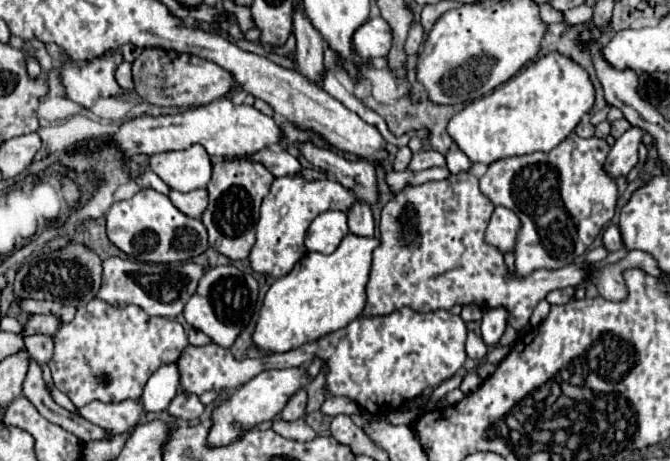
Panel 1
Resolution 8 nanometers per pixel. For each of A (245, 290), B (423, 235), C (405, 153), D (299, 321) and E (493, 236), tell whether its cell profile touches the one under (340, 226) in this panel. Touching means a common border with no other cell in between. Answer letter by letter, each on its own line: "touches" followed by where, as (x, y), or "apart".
A: apart
B: apart
C: apart
D: touches (333, 251)
E: apart

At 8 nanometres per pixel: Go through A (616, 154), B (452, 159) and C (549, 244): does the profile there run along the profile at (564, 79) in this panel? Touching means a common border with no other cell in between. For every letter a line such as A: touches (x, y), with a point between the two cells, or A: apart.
A: apart
B: touches (463, 152)
C: touches (533, 151)

